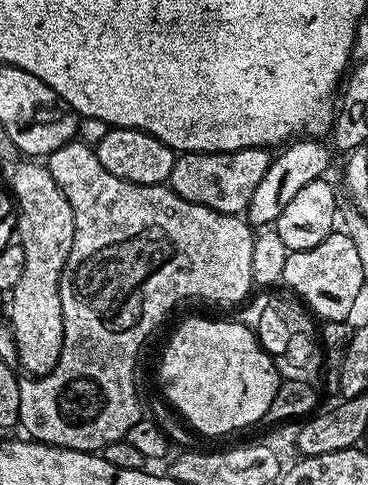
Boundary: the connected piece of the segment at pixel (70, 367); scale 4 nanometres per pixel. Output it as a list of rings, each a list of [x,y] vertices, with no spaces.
[[[77,139],[58,147],[58,151],[48,154],[46,164],[50,175],[54,175],[54,183],[66,195],[70,207],[74,211],[74,247],[70,251],[70,259],[66,259],[66,267],[60,280],[60,298],[62,299],[62,319],[64,320],[64,346],[56,366],[44,377],[25,376],[20,383],[18,395],[19,428],[25,429],[27,436],[44,445],[57,445],[63,449],[73,449],[83,453],[96,453],[115,441],[123,441],[128,436],[130,427],[142,419],[140,413],[140,397],[136,394],[136,360],[140,357],[140,348],[148,341],[148,336],[164,321],[164,316],[179,301],[187,297],[201,297],[204,301],[240,301],[254,289],[251,268],[253,266],[253,250],[255,243],[254,229],[243,216],[231,213],[219,213],[210,207],[202,207],[198,203],[190,203],[182,199],[167,184],[143,185],[130,183],[126,179],[118,179],[118,175],[110,175],[106,167],[98,159],[95,148]]]

